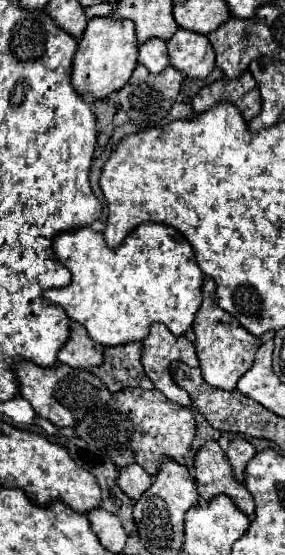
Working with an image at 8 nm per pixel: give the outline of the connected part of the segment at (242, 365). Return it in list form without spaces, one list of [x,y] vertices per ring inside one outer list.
[[[206,279],[202,285],[202,293],[204,293],[204,301],[202,307],[196,313],[194,319],[194,333],[196,333],[196,353],[200,359],[200,369],[202,369],[202,377],[206,383],[210,383],[212,387],[218,389],[226,389],[232,391],[238,383],[238,379],[250,369],[254,353],[260,345],[260,341],[250,335],[232,315],[228,315],[226,311],[222,311],[216,305],[216,283],[212,279]]]

